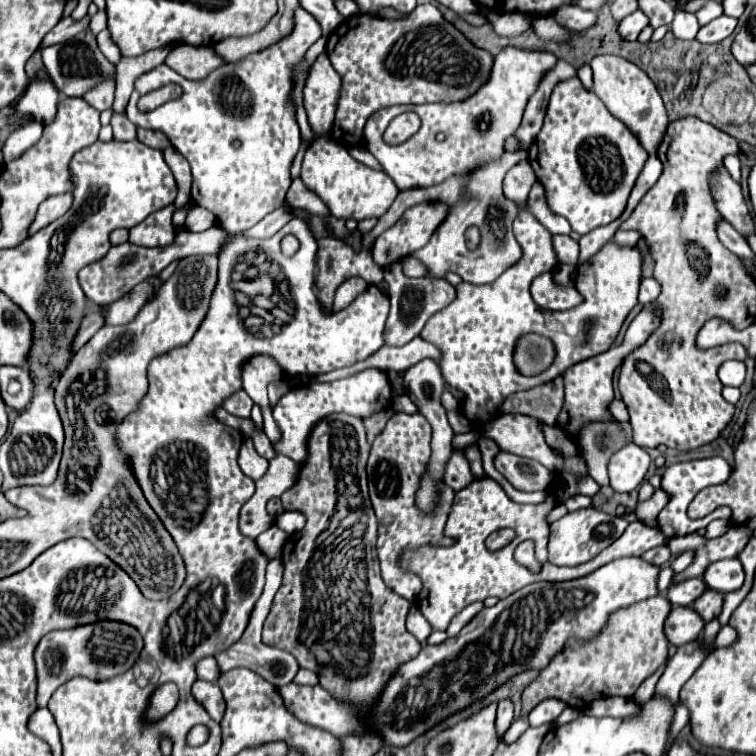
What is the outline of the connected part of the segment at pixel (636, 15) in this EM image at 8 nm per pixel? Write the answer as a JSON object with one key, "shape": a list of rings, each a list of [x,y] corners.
{"shape":[[[635,10],[633,14],[625,16],[625,20],[619,22],[619,34],[621,34],[621,38],[625,38],[625,40],[637,40],[639,32],[641,32],[647,24],[649,24],[647,16],[645,16],[641,10]]]}

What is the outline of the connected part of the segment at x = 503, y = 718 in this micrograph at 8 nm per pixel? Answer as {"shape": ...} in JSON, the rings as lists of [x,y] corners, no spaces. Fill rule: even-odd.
{"shape":[[[505,698],[499,702],[499,710],[497,710],[497,732],[499,736],[505,734],[505,730],[511,726],[513,722],[513,700]]]}

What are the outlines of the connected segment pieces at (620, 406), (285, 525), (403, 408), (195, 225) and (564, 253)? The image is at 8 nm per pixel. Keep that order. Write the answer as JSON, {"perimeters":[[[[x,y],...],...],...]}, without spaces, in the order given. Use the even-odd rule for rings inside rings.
{"perimeters":[[[[617,398],[609,404],[609,414],[611,414],[613,418],[617,418],[617,420],[629,420],[629,414],[627,414],[625,404],[623,404],[621,400],[617,400]]],[[[283,512],[283,514],[275,520],[275,524],[277,524],[281,530],[285,530],[287,534],[293,534],[293,532],[297,532],[297,530],[301,530],[301,528],[305,526],[305,516],[303,516],[301,512]]],[[[399,395],[393,399],[393,410],[395,412],[405,412],[414,414],[418,412],[417,406],[411,401],[408,395]]],[[[191,206],[187,210],[187,218],[185,218],[185,230],[189,232],[203,232],[207,228],[216,223],[216,217],[211,211],[201,206]]],[[[553,236],[553,246],[559,260],[571,260],[571,264],[577,264],[579,244],[575,240],[571,240],[569,236]]]]}

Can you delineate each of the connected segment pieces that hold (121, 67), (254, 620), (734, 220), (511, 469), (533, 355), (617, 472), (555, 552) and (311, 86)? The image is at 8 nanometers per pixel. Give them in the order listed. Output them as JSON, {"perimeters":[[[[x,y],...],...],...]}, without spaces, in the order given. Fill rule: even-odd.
{"perimeters":[[[[163,46],[147,54],[135,56],[135,58],[121,58],[117,64],[117,90],[115,90],[115,102],[113,102],[113,110],[115,112],[123,112],[129,96],[133,92],[133,84],[135,80],[153,70],[155,66],[164,63],[164,60],[173,46]]],[[[274,559],[268,563],[266,568],[265,590],[263,590],[263,594],[261,594],[261,598],[259,598],[259,602],[257,602],[257,606],[255,606],[255,610],[253,610],[253,614],[251,614],[251,620],[249,620],[249,626],[247,626],[245,634],[239,638],[237,644],[229,646],[229,650],[219,652],[219,656],[215,656],[221,672],[227,672],[227,670],[237,668],[237,666],[245,666],[245,668],[249,668],[249,670],[255,670],[261,678],[265,678],[267,682],[271,682],[275,688],[281,688],[281,686],[293,682],[295,674],[299,672],[297,660],[295,660],[289,652],[279,650],[279,648],[269,648],[269,646],[265,646],[265,644],[261,642],[261,628],[263,628],[263,622],[265,622],[267,614],[269,614],[271,602],[273,602],[273,598],[275,598],[275,594],[277,594],[277,590],[279,590],[282,584],[283,572],[284,566],[281,559]]],[[[719,166],[709,176],[709,188],[717,206],[717,212],[735,226],[735,230],[743,236],[753,234],[753,218],[749,214],[747,202],[743,198],[741,186],[731,178],[725,166]]],[[[499,452],[495,456],[495,468],[505,478],[509,478],[509,482],[517,490],[523,490],[523,492],[547,490],[555,480],[555,474],[551,474],[539,462],[533,462],[529,458],[521,458],[515,454],[507,454],[507,452]]],[[[525,334],[515,346],[515,366],[523,376],[537,376],[553,364],[553,342],[541,334]]],[[[627,444],[623,450],[611,456],[609,460],[609,478],[611,478],[611,488],[613,490],[635,490],[649,468],[649,454],[635,446]]],[[[583,508],[569,512],[551,524],[549,536],[549,562],[555,566],[579,566],[595,558],[601,550],[611,546],[627,528],[627,520],[619,516],[609,516],[597,508]]],[[[321,54],[313,70],[309,72],[307,86],[303,90],[303,102],[309,116],[309,124],[317,136],[327,136],[333,126],[337,96],[341,88],[341,78],[331,66],[327,54]]]]}

